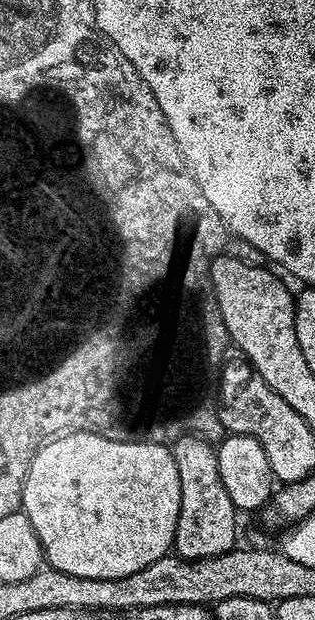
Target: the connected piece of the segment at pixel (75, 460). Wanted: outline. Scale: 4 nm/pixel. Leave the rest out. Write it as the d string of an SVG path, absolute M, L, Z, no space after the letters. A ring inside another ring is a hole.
M103 435L90 436L88 441L91 448L98 448L97 454L81 449L77 457L61 457L60 440L54 439L42 445L29 463L19 500L25 504L28 524L33 526L41 541L44 560L57 571L87 579L117 579L134 575L174 548L177 520L181 514L181 475L172 452L164 444L109 441ZM69 468L77 469L77 473L69 477L70 483L77 485L77 498L74 501L57 501L65 485L65 469Z

